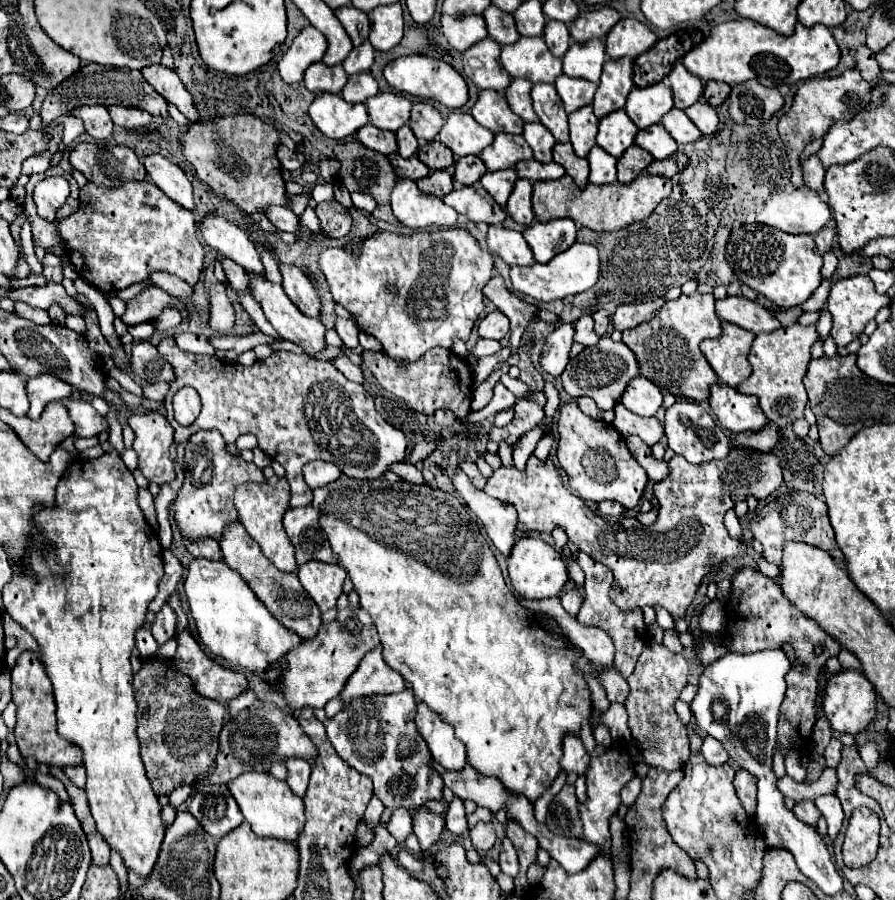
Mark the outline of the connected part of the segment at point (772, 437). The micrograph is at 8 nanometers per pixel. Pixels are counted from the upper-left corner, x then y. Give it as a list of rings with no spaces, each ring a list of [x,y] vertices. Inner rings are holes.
[[[768,422],[762,430],[758,432],[742,432],[738,434],[738,438],[734,440],[734,446],[740,448],[752,448],[752,450],[762,450],[762,452],[770,452],[774,448],[774,444],[780,438],[780,428],[774,422]]]

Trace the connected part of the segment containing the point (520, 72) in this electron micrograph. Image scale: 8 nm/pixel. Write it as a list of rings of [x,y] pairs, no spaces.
[[[520,38],[516,44],[502,46],[502,66],[512,78],[526,78],[530,82],[548,82],[562,74],[562,58],[552,56],[544,38]]]

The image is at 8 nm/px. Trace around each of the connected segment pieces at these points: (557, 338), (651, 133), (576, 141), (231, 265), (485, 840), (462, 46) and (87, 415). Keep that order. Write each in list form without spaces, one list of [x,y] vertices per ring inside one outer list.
[[[558,324],[556,330],[546,338],[542,350],[542,366],[548,374],[560,376],[564,372],[572,344],[574,344],[574,324]]]
[[[654,124],[646,130],[640,130],[636,136],[636,144],[642,146],[644,150],[648,150],[656,160],[664,160],[664,158],[676,154],[676,150],[678,150],[676,140],[666,132],[666,128],[662,124]]]
[[[584,106],[568,116],[570,120],[570,142],[578,156],[588,156],[588,152],[596,146],[598,118],[592,112],[592,106]]]
[[[222,258],[222,268],[224,268],[226,280],[232,284],[232,290],[236,292],[236,296],[240,296],[242,292],[250,292],[246,270],[240,264],[236,264],[230,258]]]
[[[478,822],[470,830],[470,836],[472,836],[472,844],[474,844],[474,848],[478,852],[488,852],[496,842],[496,834],[494,834],[492,822]]]
[[[442,16],[442,32],[452,48],[458,52],[468,50],[488,36],[482,16]]]
[[[62,398],[62,404],[66,406],[76,430],[74,434],[78,438],[90,438],[90,436],[98,436],[102,430],[108,428],[106,420],[94,410],[94,406],[90,402],[84,400],[74,400],[74,398]]]

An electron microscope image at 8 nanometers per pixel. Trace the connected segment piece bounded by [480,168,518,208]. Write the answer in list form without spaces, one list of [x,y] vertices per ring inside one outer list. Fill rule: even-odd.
[[[498,170],[498,172],[486,172],[482,176],[482,186],[494,196],[494,200],[504,208],[506,206],[506,200],[514,188],[514,182],[516,182],[516,170]]]

